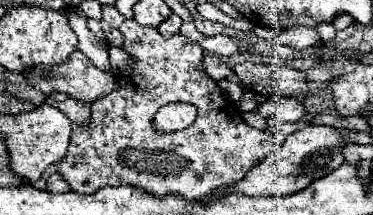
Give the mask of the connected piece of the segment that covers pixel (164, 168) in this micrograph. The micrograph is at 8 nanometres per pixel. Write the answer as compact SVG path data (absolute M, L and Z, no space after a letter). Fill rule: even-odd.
M128 19L120 25L124 35L122 49L134 57L134 67L130 73L120 77L122 89L98 99L92 103L92 123L90 127L72 127L70 147L66 157L58 163L58 173L70 183L72 191L78 193L96 193L106 185L136 185L146 189L152 195L170 195L178 193L184 199L202 199L212 195L220 187L228 187L244 179L244 175L260 163L266 155L276 151L276 139L270 131L258 131L246 125L240 117L238 107L222 97L220 87L214 79L204 75L204 53L192 39L184 35L174 35L164 39L156 27L138 25L134 19ZM166 103L192 103L196 107L196 121L178 133L160 135L152 127L154 113Z

